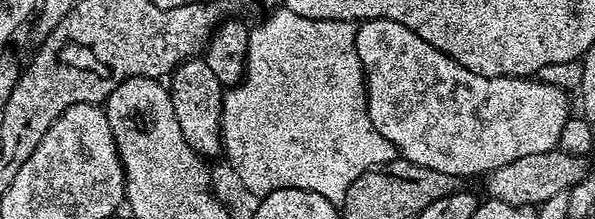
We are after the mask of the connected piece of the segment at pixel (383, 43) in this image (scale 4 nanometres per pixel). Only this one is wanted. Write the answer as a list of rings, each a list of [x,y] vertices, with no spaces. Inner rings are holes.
[[[369,18],[356,26],[356,51],[364,69],[363,84],[368,93],[370,120],[374,128],[394,144],[403,161],[434,172],[446,172],[461,180],[471,179],[468,170],[460,170],[460,162],[456,162],[456,150],[460,150],[460,138],[456,138],[456,134],[460,134],[460,130],[456,130],[452,114],[460,114],[460,110],[464,110],[464,158],[468,158],[468,150],[480,150],[476,176],[487,176],[514,160],[522,160],[522,156],[535,156],[538,152],[550,152],[559,147],[562,127],[570,116],[569,95],[565,91],[532,76],[487,78],[478,72],[470,72],[470,68],[462,68],[462,64],[434,48],[434,44],[426,44],[426,40],[410,32],[406,24],[385,18]],[[468,118],[476,118],[476,122],[468,126]],[[468,138],[484,138],[484,142],[468,142]]]

